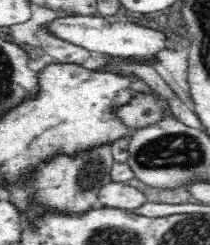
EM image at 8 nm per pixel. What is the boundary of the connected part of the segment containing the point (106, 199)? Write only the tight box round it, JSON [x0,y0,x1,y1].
[98,182,147,211]

